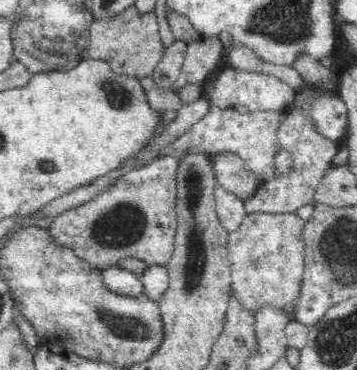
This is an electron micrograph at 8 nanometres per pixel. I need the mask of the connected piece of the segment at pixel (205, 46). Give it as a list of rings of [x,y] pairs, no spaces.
[[[201,36],[189,43],[180,77],[170,90],[178,92],[186,85],[203,83],[214,69],[220,67],[222,59],[224,59],[224,47],[218,36]]]

